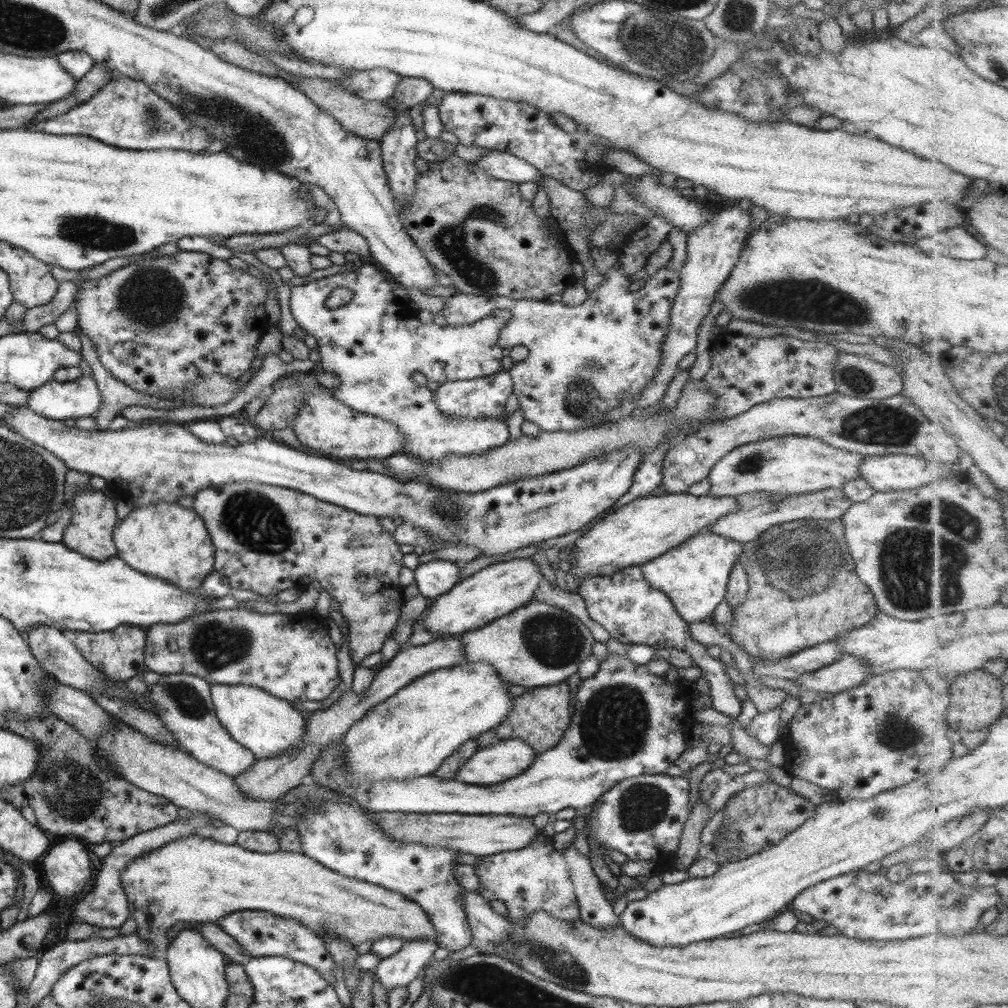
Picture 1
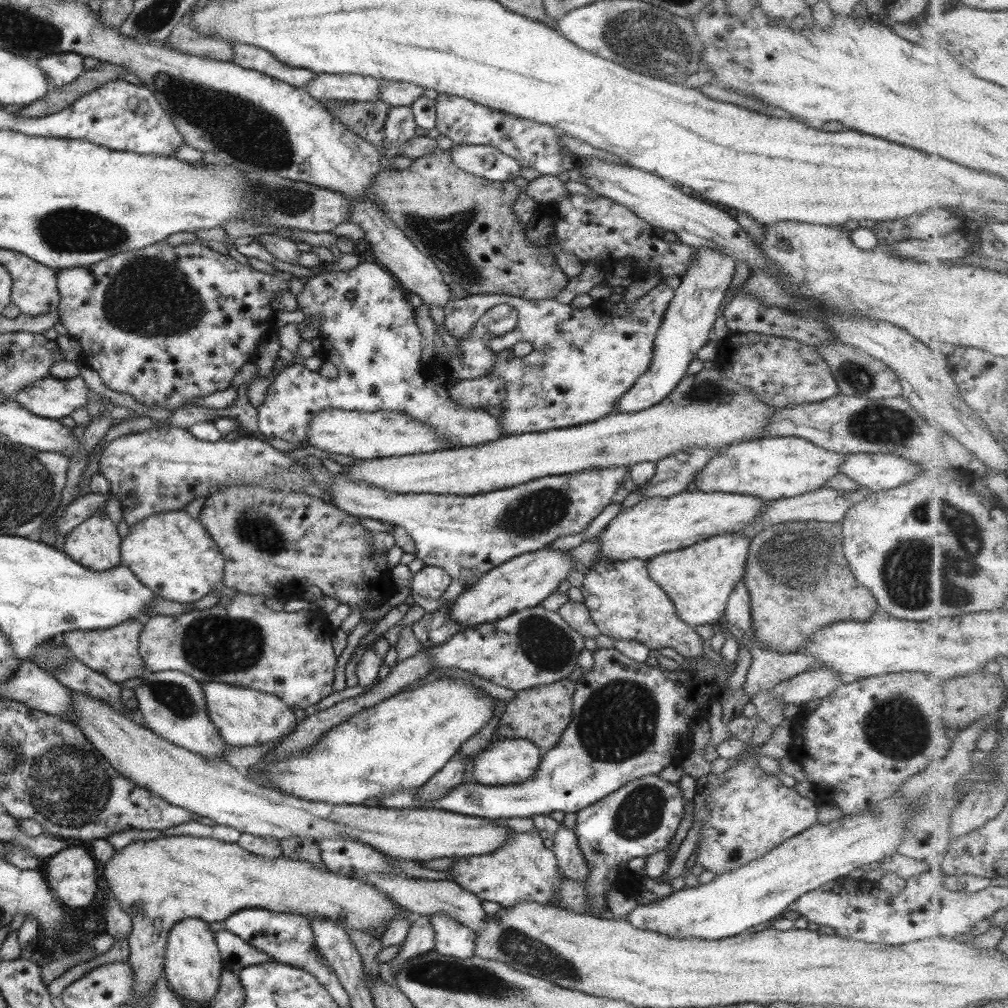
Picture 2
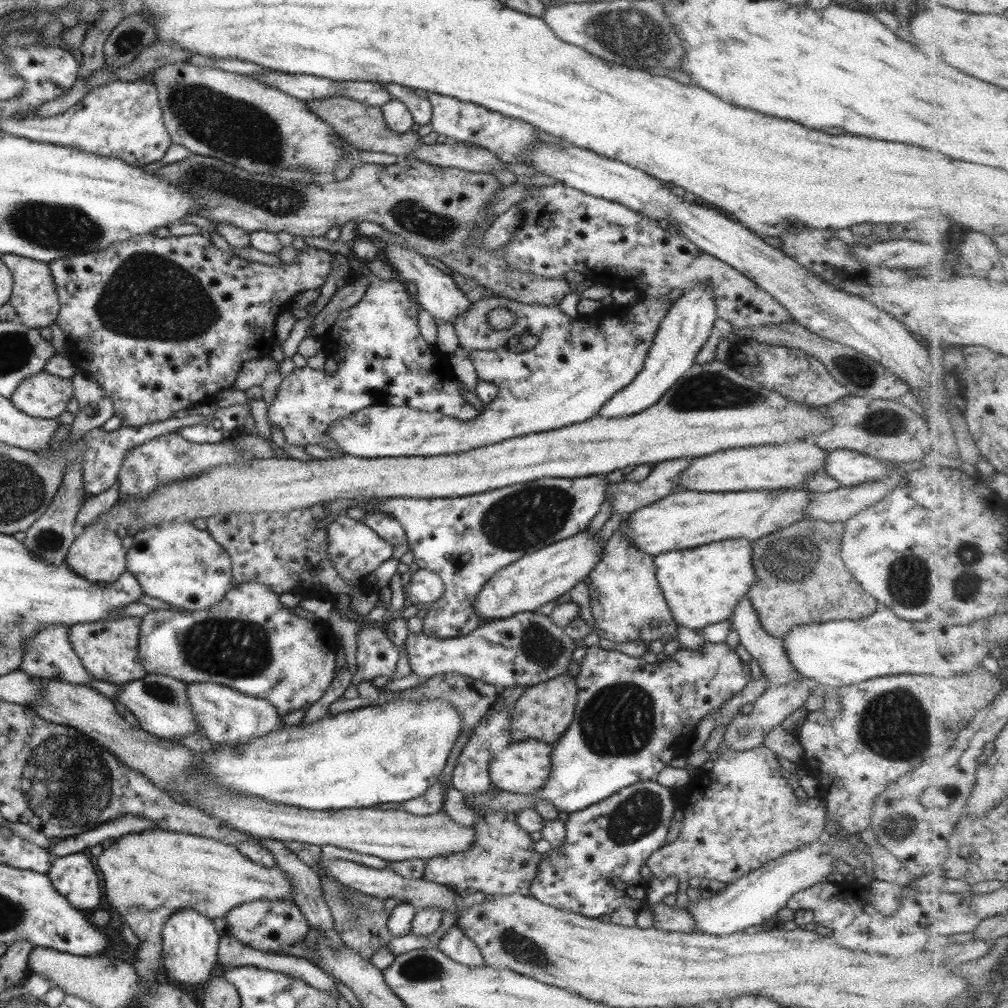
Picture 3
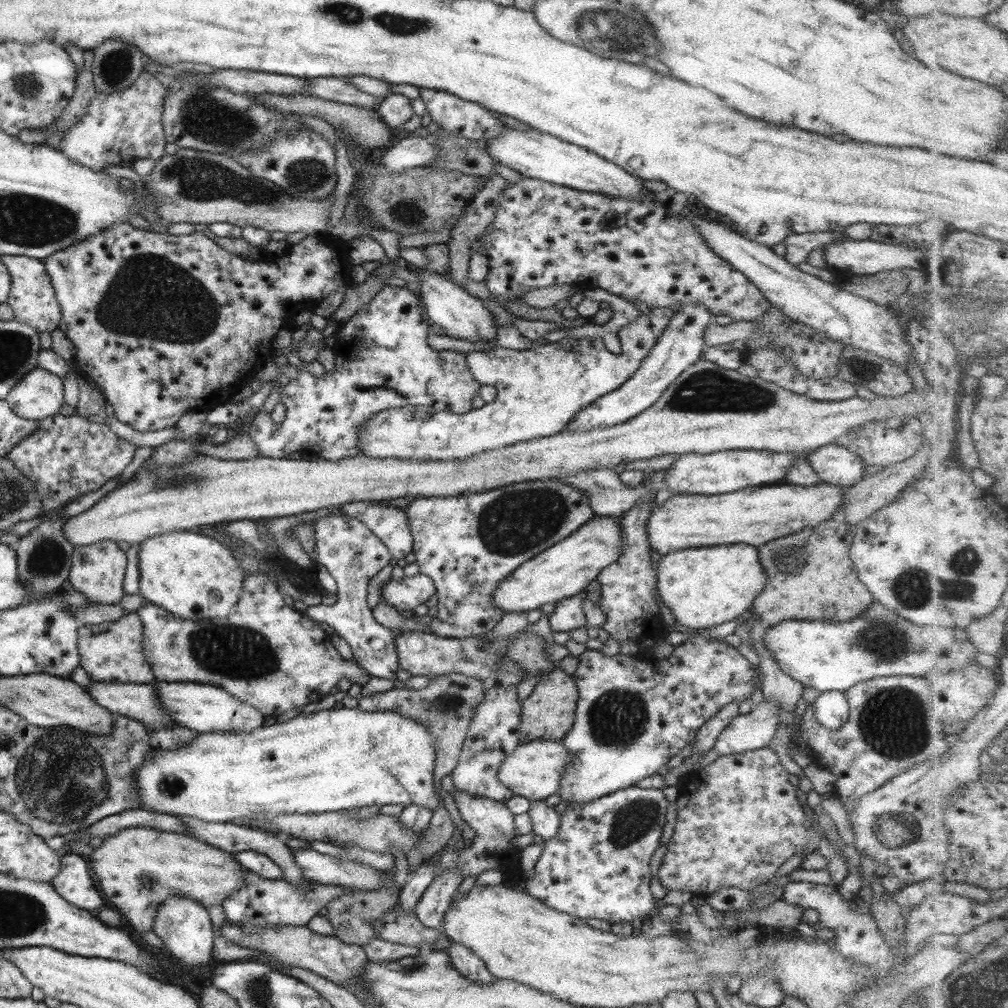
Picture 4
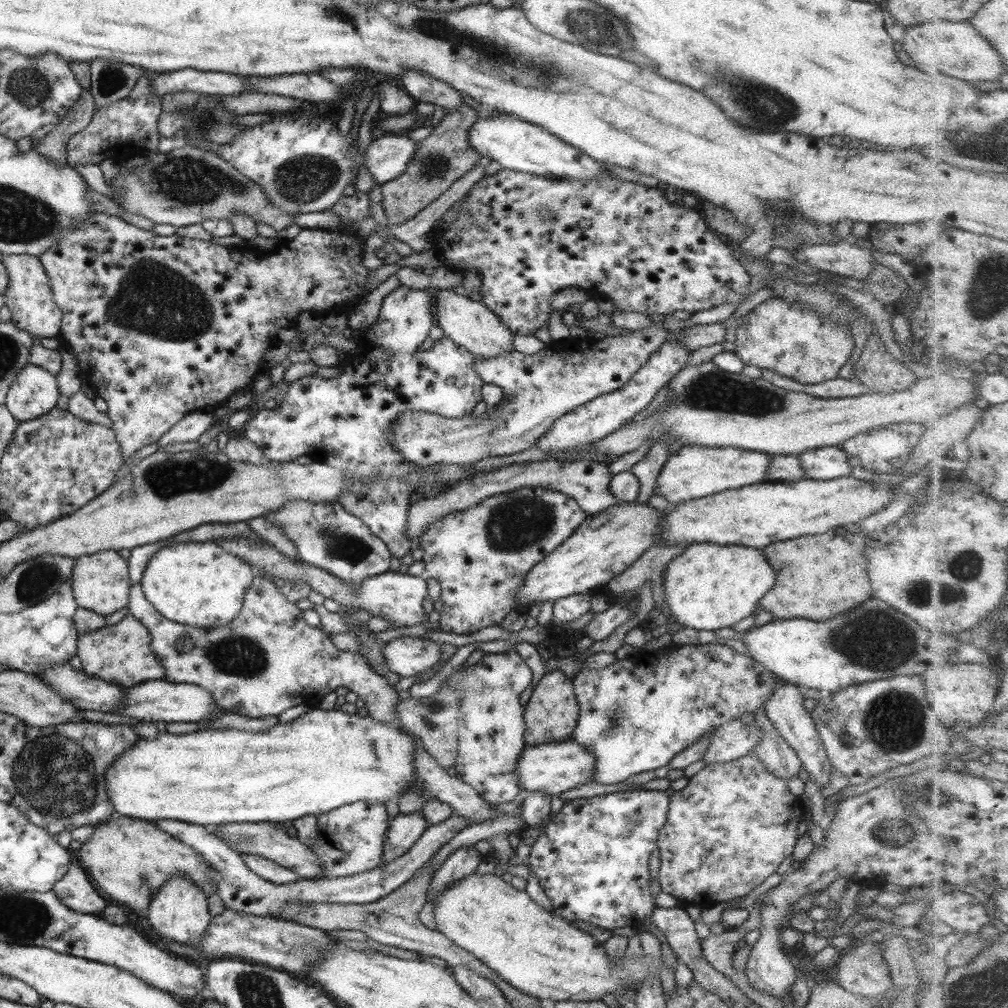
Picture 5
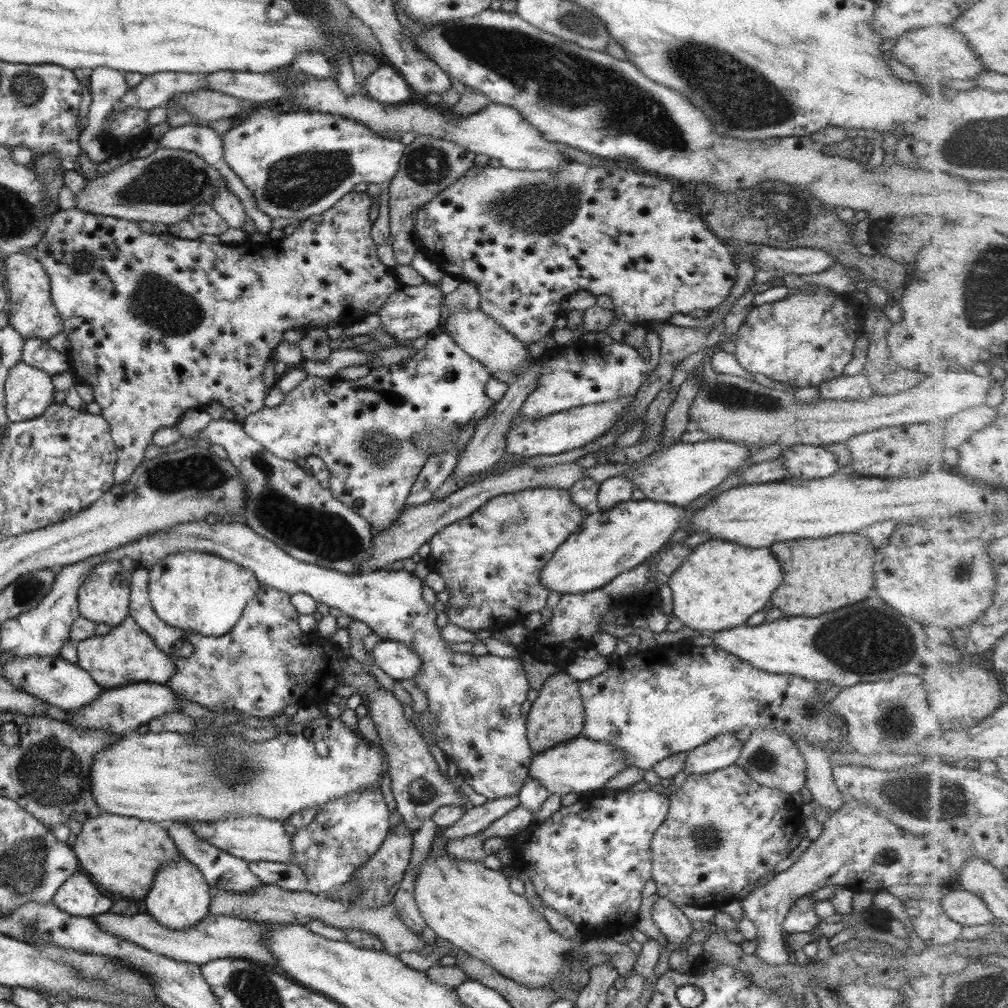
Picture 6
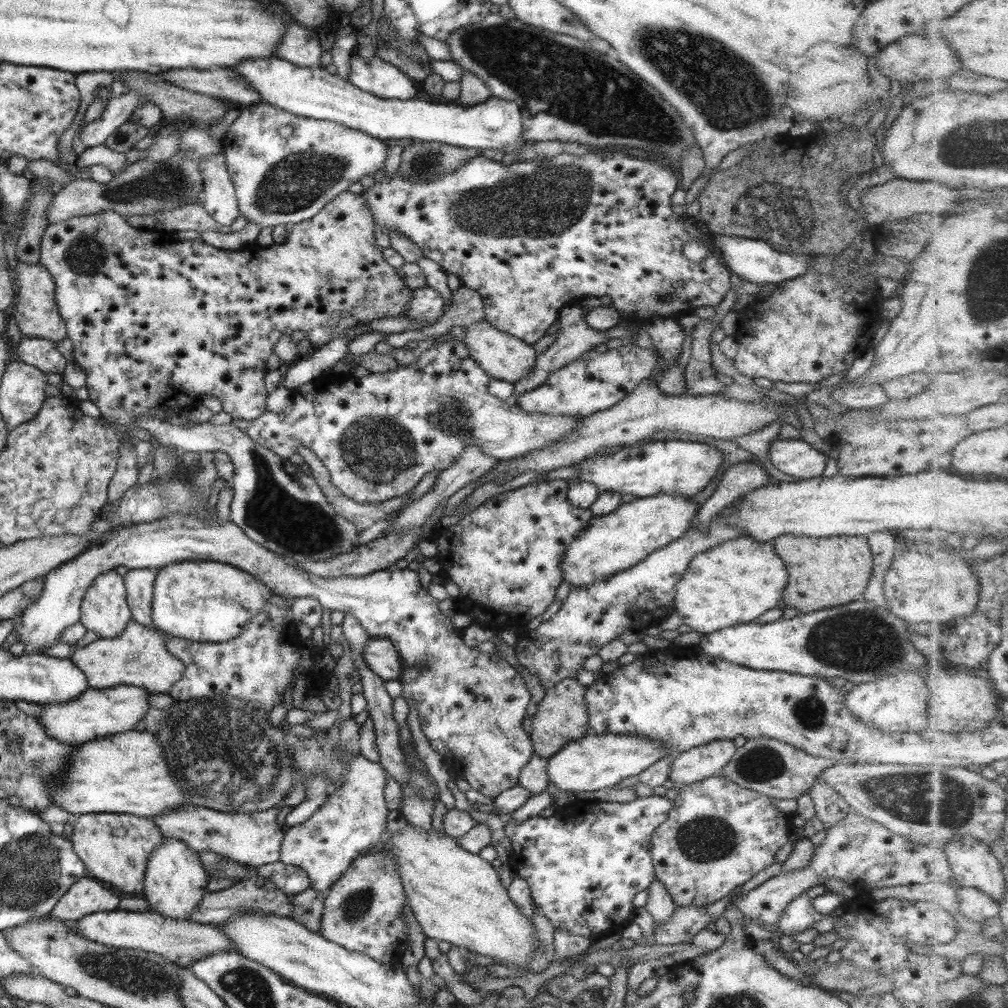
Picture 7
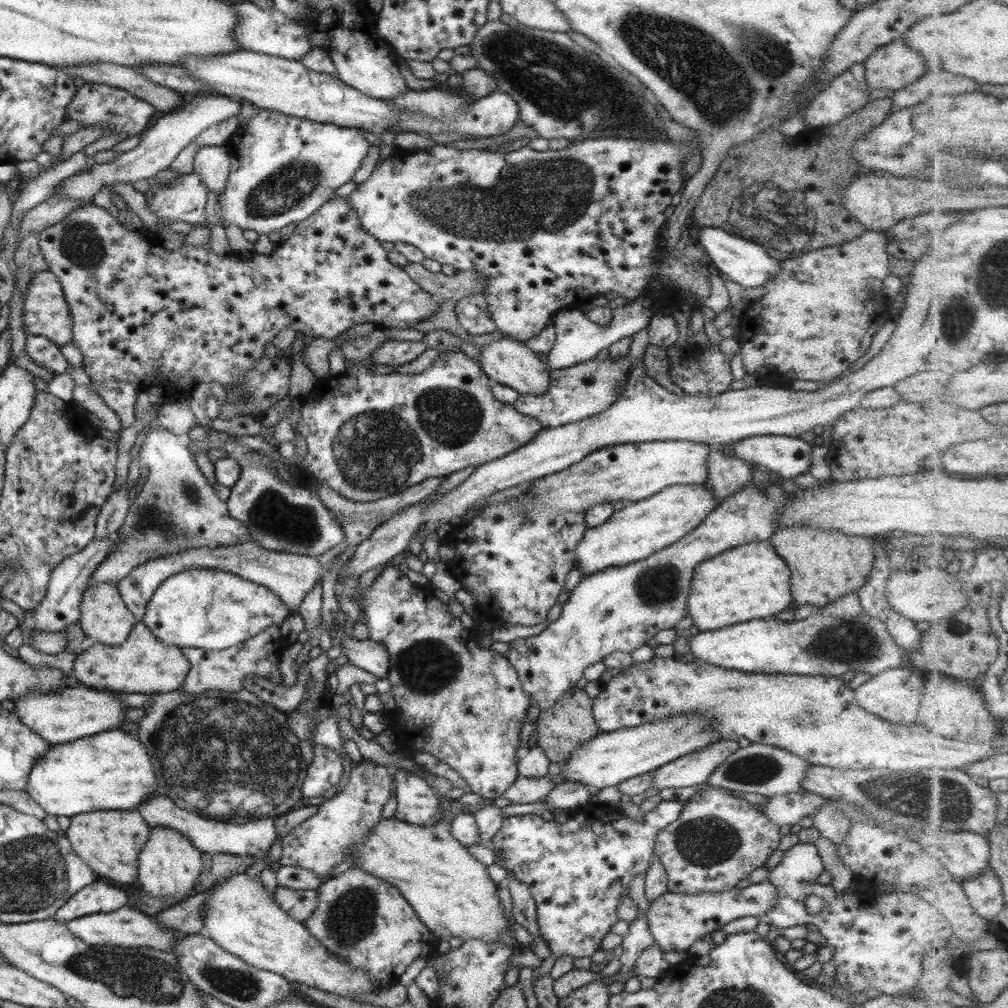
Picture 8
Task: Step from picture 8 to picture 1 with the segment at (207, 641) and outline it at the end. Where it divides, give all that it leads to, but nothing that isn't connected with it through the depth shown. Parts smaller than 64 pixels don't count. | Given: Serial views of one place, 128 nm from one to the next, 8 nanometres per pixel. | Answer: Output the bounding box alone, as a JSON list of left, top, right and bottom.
[112,503,214,590]

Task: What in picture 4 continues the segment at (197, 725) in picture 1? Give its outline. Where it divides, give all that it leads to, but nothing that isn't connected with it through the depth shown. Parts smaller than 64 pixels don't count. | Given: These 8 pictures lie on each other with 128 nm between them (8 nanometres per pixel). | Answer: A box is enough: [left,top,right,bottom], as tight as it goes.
[84,681,175,732]

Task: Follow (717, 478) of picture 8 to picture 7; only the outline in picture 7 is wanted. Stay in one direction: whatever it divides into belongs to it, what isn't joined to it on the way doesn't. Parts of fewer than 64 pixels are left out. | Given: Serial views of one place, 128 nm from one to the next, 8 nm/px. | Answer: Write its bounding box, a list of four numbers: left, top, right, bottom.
[695,461,767,532]

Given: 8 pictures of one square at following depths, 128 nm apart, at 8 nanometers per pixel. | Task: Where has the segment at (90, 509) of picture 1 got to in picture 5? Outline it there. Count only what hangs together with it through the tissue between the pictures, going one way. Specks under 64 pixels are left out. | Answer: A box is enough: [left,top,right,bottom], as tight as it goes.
[70,550,131,618]

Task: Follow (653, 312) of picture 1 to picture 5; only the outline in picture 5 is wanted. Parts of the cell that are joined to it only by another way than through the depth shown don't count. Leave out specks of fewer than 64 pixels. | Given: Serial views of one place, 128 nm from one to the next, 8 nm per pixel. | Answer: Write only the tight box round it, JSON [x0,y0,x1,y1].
[390,322,669,467]

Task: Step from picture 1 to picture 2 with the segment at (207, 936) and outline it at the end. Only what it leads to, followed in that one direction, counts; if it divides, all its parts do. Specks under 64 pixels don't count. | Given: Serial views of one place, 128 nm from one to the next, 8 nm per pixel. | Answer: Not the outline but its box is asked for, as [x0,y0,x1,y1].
[214,929,275,973]

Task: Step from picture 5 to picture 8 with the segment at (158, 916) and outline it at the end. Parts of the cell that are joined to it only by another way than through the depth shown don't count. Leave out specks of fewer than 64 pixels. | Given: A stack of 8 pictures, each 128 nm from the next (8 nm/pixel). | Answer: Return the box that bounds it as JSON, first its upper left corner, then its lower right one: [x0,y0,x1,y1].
[136,827,201,898]

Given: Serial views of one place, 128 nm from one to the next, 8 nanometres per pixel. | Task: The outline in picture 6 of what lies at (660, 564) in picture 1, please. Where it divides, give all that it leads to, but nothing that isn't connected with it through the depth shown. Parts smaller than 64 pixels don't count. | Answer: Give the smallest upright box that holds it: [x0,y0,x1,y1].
[668,538,783,634]

